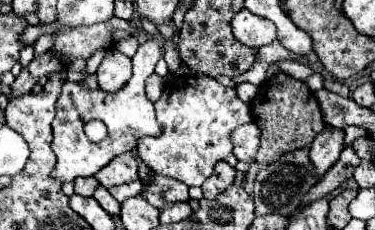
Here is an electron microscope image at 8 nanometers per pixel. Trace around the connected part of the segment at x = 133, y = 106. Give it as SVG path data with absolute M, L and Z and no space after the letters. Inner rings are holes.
M158 40L142 42L138 52L134 54L132 78L118 92L112 92L112 94L104 92L102 88L90 90L82 86L80 82L64 82L60 100L56 102L56 118L52 122L52 130L54 130L52 150L56 152L56 158L58 158L52 176L58 182L72 182L78 176L96 176L110 160L114 160L116 156L128 150L134 150L140 138L160 134L160 126L154 114L154 104L148 100L144 92L144 82L148 76L154 74L154 68L160 56L162 56L162 50ZM94 118L102 120L108 126L108 136L98 144L90 142L84 134L84 124Z

